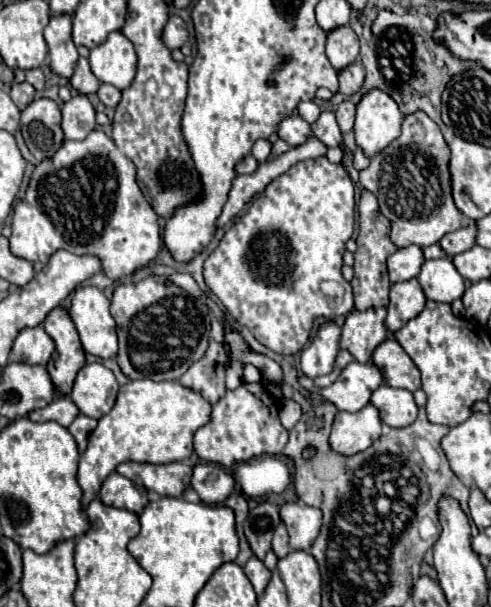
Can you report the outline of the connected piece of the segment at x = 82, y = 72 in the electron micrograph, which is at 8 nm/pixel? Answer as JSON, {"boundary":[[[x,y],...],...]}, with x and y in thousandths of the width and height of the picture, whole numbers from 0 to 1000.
{"boundary":[[[171,94],[159,97],[151,124],[143,127],[143,140],[147,140],[147,147],[155,147],[159,153],[171,153],[171,157],[183,157],[183,153],[200,150],[204,133],[187,120],[187,114],[179,107],[179,97],[171,97]]]}

